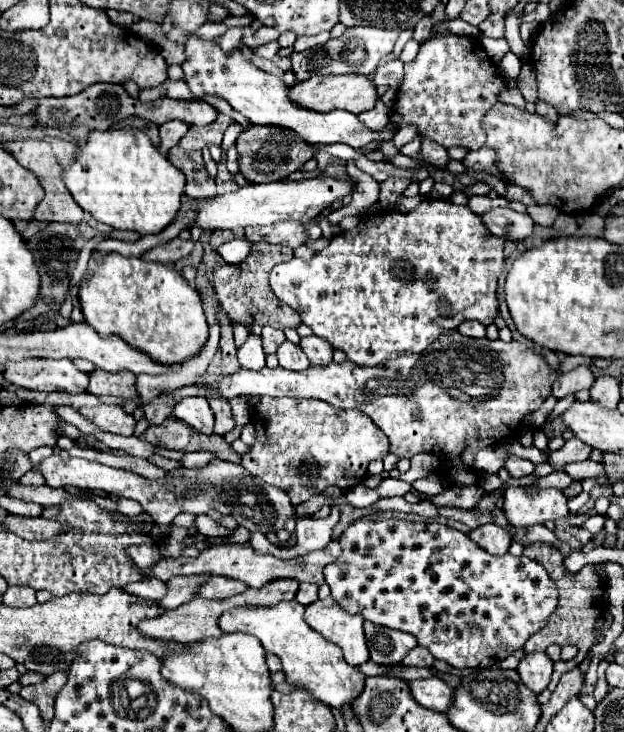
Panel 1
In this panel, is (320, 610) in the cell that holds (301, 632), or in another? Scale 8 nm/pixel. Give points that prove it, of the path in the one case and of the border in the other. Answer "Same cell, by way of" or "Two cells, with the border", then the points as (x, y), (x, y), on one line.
Two cells, with the border (305, 606), (304, 618), (309, 627), (321, 633), (323, 637), (327, 638), (327, 641), (338, 645), (342, 649), (345, 661), (353, 667), (358, 667)

